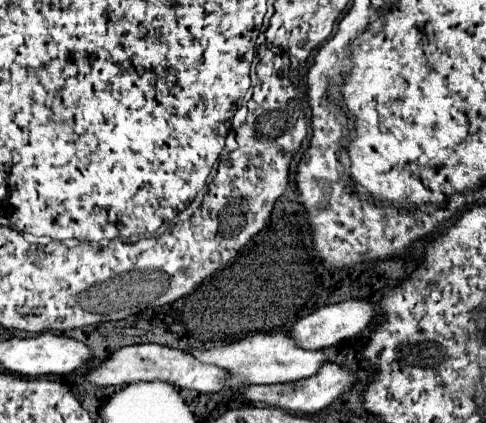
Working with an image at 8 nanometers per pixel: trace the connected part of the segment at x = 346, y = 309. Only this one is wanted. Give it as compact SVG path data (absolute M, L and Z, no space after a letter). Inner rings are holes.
M347 300L347 302L339 302L339 304L331 304L331 306L323 306L311 314L307 314L305 318L297 320L291 330L289 336L293 338L295 346L299 348L309 348L309 350L323 350L327 346L339 344L347 338L357 336L361 330L367 328L367 324L371 322L373 310L371 304L365 300Z

